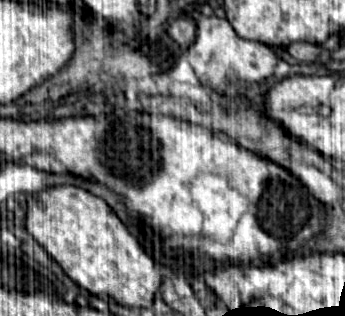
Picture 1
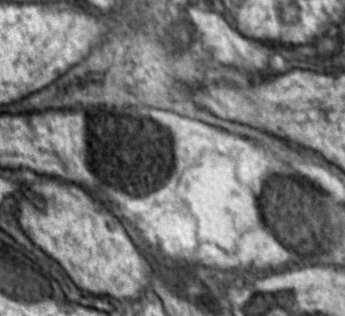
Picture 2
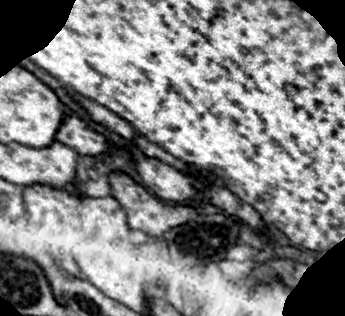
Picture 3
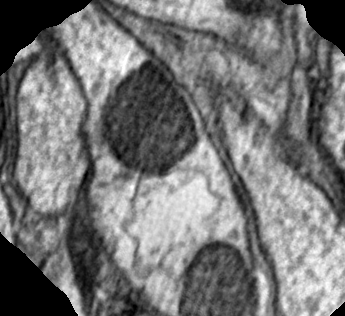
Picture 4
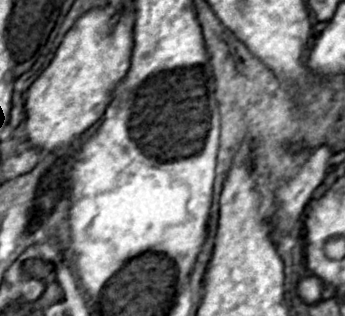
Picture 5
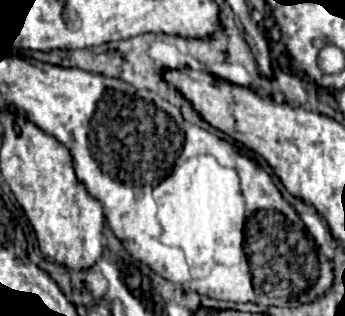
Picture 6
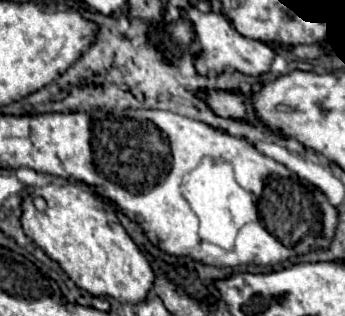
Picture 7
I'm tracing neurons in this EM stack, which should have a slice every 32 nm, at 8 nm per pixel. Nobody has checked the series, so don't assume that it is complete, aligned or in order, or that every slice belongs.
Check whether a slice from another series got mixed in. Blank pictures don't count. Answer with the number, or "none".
3

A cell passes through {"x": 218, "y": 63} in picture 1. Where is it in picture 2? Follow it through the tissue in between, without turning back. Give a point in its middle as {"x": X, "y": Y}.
{"x": 229, "y": 48}

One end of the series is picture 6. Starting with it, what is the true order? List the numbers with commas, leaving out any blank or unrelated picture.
6, 4, 5, 2, 7, 1

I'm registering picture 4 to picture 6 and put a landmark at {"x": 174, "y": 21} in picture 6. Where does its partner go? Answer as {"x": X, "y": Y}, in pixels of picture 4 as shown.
{"x": 240, "y": 38}

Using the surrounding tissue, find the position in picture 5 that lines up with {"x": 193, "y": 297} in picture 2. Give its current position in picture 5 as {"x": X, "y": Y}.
{"x": 39, "y": 202}

